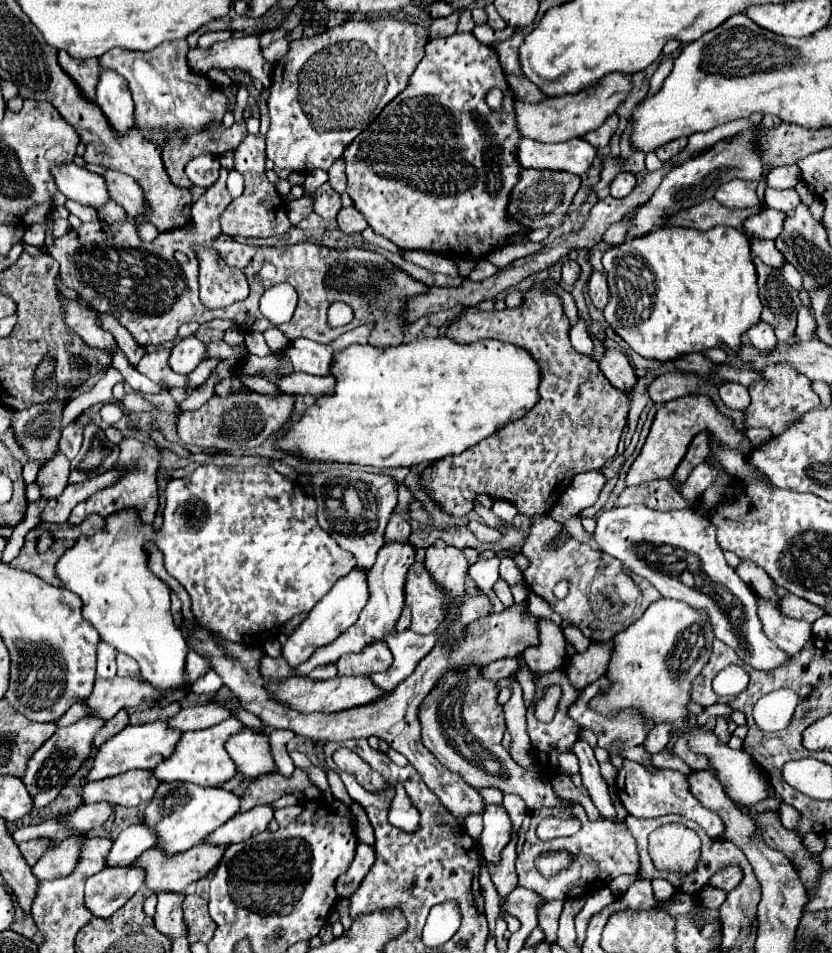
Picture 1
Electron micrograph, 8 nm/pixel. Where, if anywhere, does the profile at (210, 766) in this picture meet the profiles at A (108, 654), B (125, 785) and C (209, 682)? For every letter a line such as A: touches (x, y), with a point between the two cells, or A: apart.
A: apart
B: touches (156, 777)
C: apart

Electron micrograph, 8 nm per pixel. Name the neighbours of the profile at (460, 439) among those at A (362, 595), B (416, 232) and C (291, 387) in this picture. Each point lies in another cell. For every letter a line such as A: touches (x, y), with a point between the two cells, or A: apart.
A: apart
B: apart
C: touches (332, 390)

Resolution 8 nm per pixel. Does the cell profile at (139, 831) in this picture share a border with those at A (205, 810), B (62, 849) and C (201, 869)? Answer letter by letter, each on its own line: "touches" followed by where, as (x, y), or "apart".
A: touches (153, 828)
B: apart
C: touches (144, 851)

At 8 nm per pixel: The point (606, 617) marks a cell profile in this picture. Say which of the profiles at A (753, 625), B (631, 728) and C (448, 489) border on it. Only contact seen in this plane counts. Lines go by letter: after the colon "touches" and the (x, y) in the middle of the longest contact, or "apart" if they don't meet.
A: touches (629, 572)
B: apart
C: touches (539, 513)

